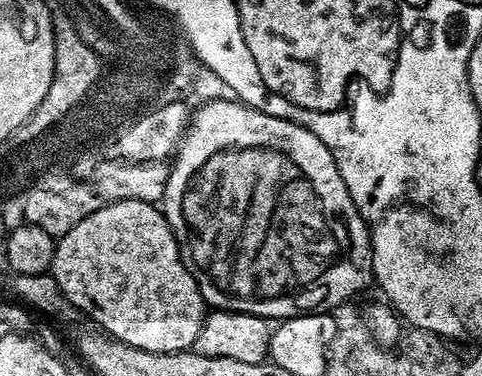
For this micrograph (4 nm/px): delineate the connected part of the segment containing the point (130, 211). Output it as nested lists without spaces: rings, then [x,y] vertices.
[[[113,201],[76,223],[76,227],[57,238],[52,276],[62,296],[75,310],[87,313],[101,332],[144,351],[181,353],[189,350],[196,335],[200,335],[202,318],[208,312],[197,279],[184,267],[174,232],[161,208],[148,201]]]

